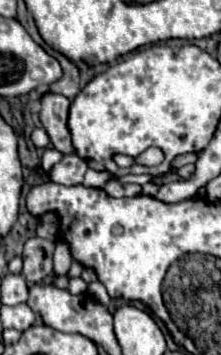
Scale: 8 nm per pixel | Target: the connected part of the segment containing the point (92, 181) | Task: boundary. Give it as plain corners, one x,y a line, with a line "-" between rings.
88,169
82,185
84,185
84,187
104,187
104,185
106,185
106,181
108,181
110,177
112,177
112,175
110,175
108,171
98,173
98,171
94,171
94,169

